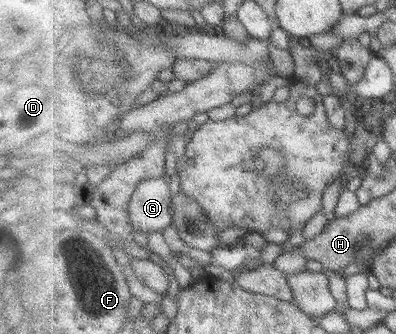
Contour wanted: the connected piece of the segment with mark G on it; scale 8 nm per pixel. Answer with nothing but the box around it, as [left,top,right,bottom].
[130,177,176,233]

